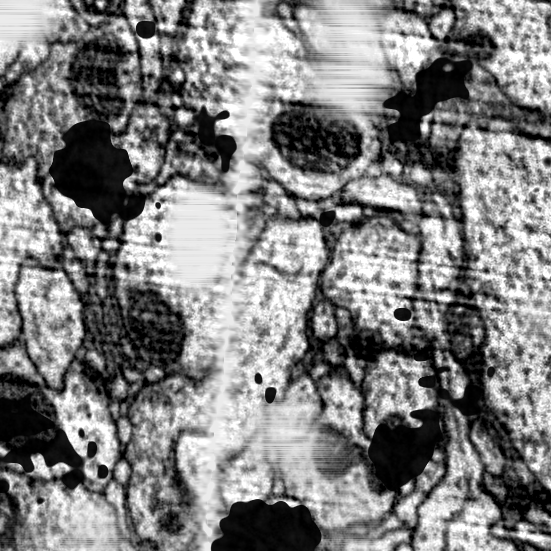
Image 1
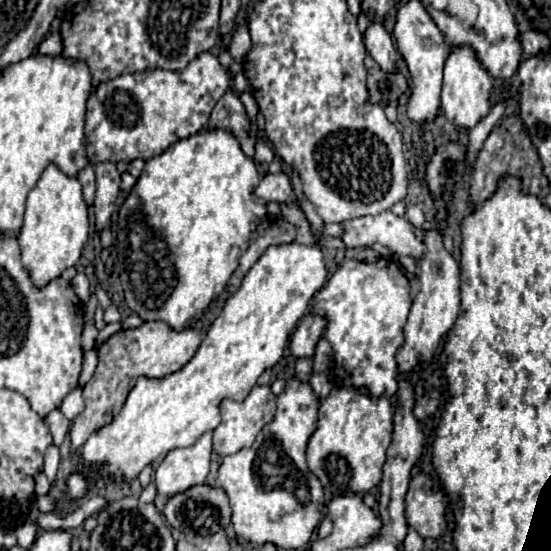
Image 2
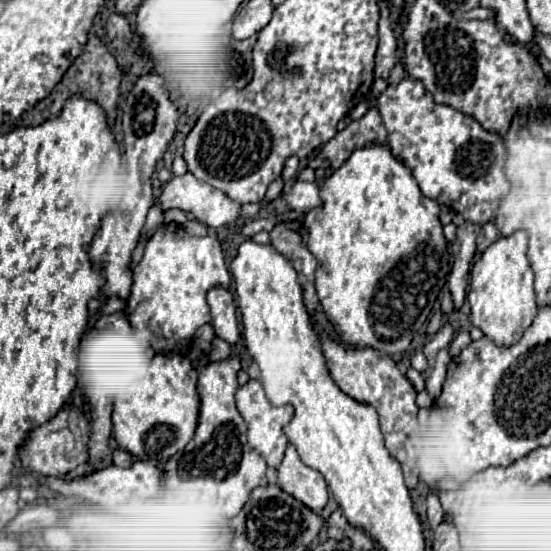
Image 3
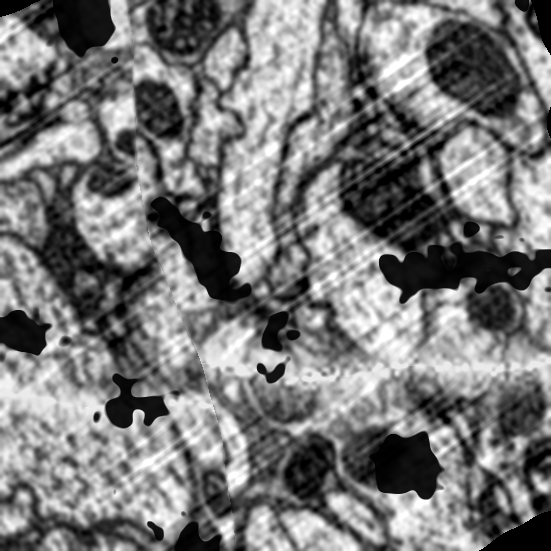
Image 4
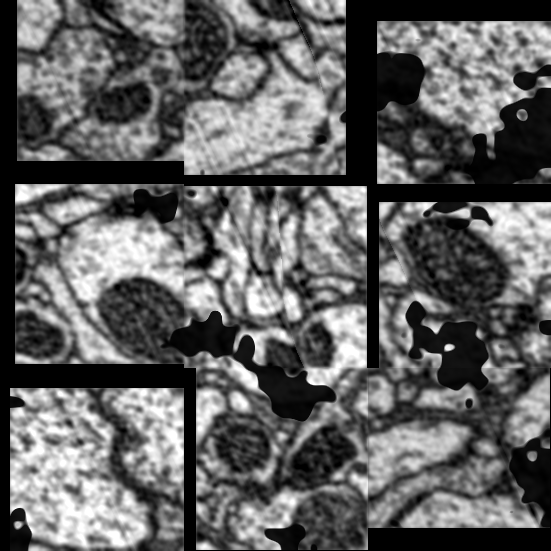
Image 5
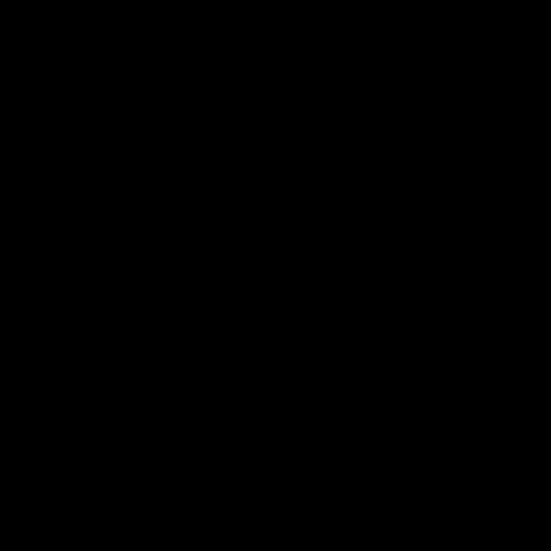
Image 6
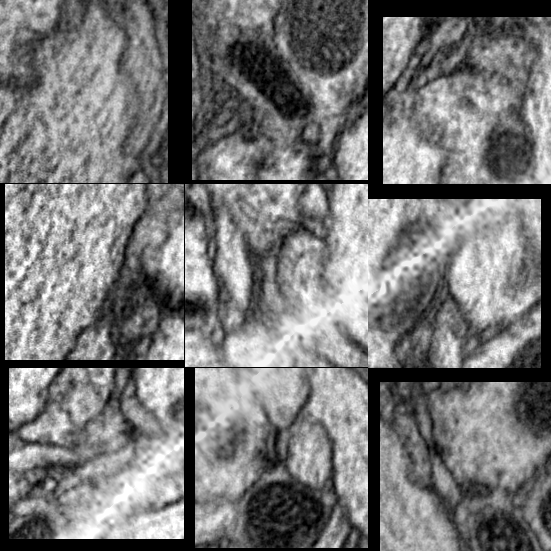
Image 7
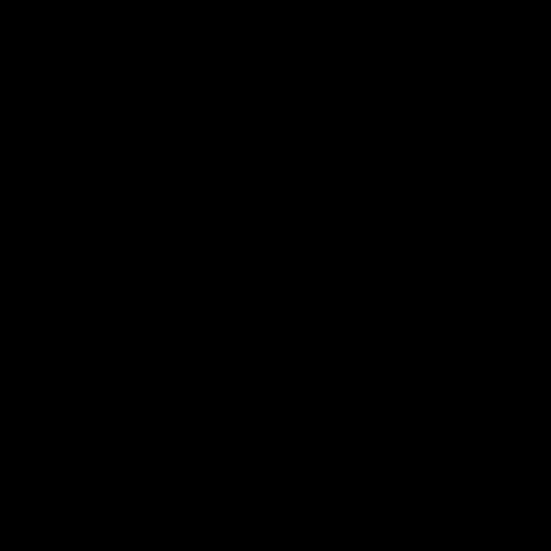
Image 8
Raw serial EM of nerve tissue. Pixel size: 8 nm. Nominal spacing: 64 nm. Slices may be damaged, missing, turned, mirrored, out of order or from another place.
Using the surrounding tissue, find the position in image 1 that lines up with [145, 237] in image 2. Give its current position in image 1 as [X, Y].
[138, 290]

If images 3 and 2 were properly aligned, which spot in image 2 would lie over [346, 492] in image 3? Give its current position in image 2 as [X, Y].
[141, 459]

